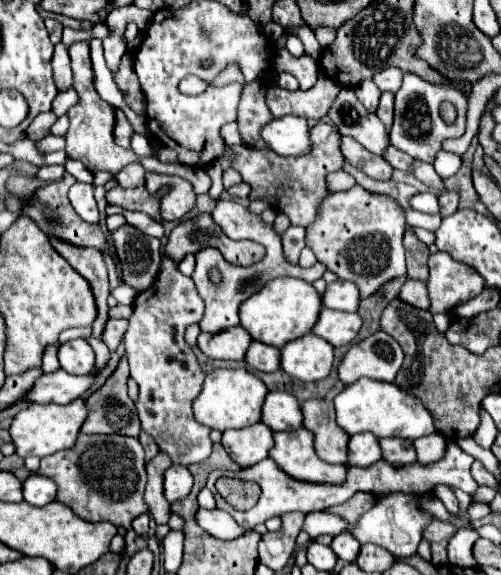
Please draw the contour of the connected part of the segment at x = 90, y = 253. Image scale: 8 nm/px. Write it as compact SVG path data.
M49 236L53 248L85 278L89 280L93 294L97 298L97 310L99 316L93 324L93 336L101 338L103 326L107 322L107 298L109 298L109 280L107 280L107 268L103 262L101 252L97 248L77 248L75 244L65 244L63 240L55 240L55 236Z

